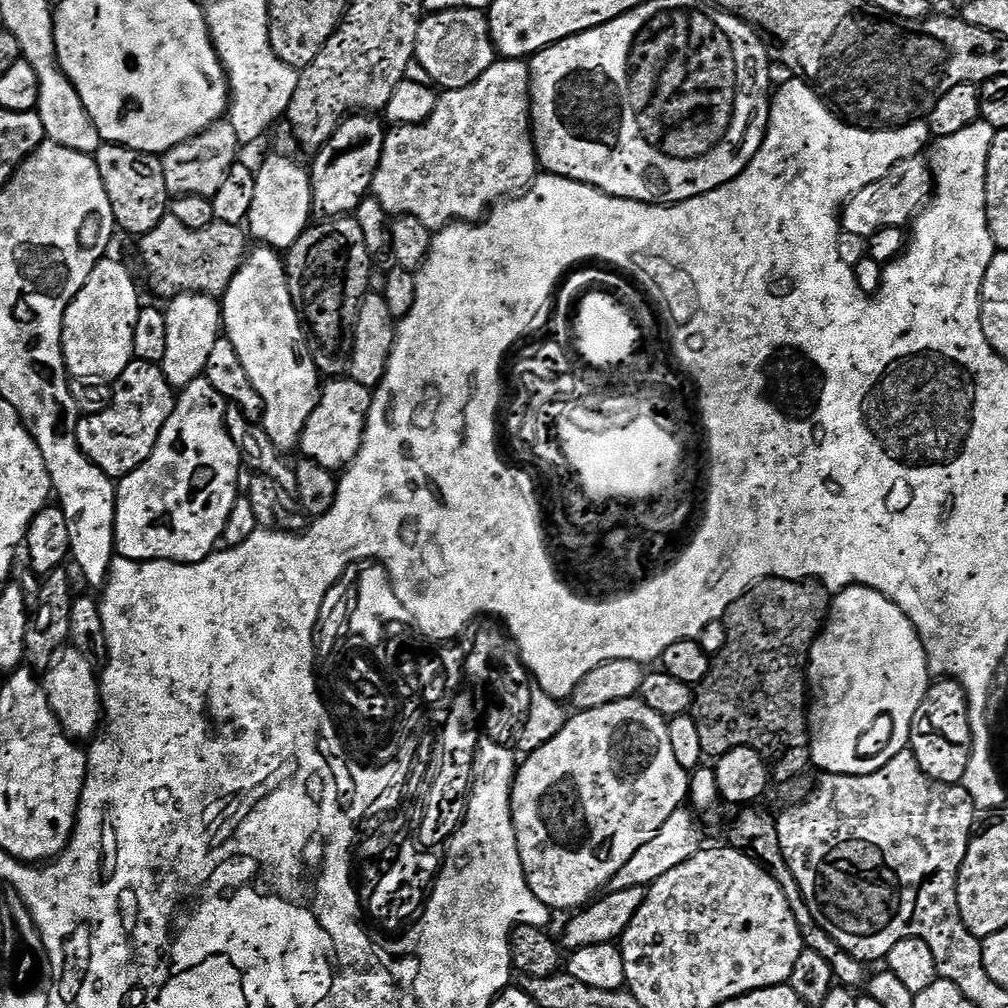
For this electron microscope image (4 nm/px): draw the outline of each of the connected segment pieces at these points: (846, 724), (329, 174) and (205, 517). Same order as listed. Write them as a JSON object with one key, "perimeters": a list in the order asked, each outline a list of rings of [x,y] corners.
{"perimeters":[[[[852,584],[839,589],[831,597],[828,618],[808,655],[811,767],[834,776],[870,774],[868,758],[860,756],[860,743],[883,716],[892,719],[892,729],[878,759],[881,764],[890,762],[890,758],[909,747],[910,726],[918,706],[922,706],[922,698],[926,698],[929,683],[928,655],[918,630],[904,611],[874,588]]],[[[352,114],[334,130],[319,152],[311,157],[312,210],[324,218],[335,218],[355,213],[365,196],[369,195],[382,158],[386,124],[376,114]]],[[[191,380],[188,385],[182,389],[183,394],[176,397],[176,409],[170,414],[166,426],[162,426],[162,434],[146,462],[138,466],[130,474],[119,477],[116,484],[116,556],[129,556],[131,560],[173,560],[176,564],[197,564],[217,551],[224,535],[226,518],[230,518],[230,510],[234,510],[234,502],[238,499],[236,492],[236,483],[240,480],[240,464],[242,468],[242,453],[240,448],[230,438],[228,433],[227,418],[228,408],[225,401],[220,398],[211,398],[212,400],[199,400],[196,395],[200,392],[202,384],[200,380]]]]}

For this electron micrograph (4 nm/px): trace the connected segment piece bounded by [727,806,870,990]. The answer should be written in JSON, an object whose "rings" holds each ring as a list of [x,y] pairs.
{"rings":[[[748,806],[737,812],[740,813],[737,814],[736,821],[733,822],[732,829],[728,832],[727,843],[740,852],[745,852],[757,864],[761,864],[772,875],[774,882],[782,886],[782,894],[786,894],[786,902],[790,902],[790,910],[798,922],[801,934],[804,935],[804,947],[814,950],[814,954],[822,954],[822,958],[830,962],[835,983],[853,990],[863,989],[870,976],[870,972],[864,969],[867,968],[865,961],[856,960],[849,952],[842,950],[842,946],[838,946],[838,942],[834,942],[834,938],[830,938],[830,934],[826,934],[826,930],[818,926],[814,914],[810,914],[810,906],[806,906],[802,886],[798,886],[798,878],[794,878],[782,854],[782,842],[778,842],[776,816],[773,813],[763,812],[760,806]]]}

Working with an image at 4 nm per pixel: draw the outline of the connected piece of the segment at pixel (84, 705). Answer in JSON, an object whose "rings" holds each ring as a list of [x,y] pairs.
{"rings":[[[71,646],[61,648],[43,673],[42,683],[54,714],[73,740],[88,742],[101,731],[102,705],[98,668],[90,662],[90,658],[82,654],[82,650]]]}

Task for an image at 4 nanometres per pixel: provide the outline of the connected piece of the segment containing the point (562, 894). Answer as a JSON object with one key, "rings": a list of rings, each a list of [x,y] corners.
{"rings":[[[633,698],[623,700],[622,702],[610,702],[606,706],[598,706],[594,710],[586,710],[585,712],[576,712],[569,715],[566,726],[562,726],[562,730],[558,730],[558,734],[554,734],[554,738],[550,738],[550,742],[546,742],[546,746],[538,746],[538,750],[527,753],[523,757],[524,765],[515,769],[516,781],[512,787],[512,817],[514,818],[514,834],[518,838],[518,854],[522,858],[522,870],[526,874],[526,882],[530,886],[530,890],[538,898],[538,902],[542,902],[549,910],[556,908],[572,908],[568,910],[579,910],[589,903],[593,898],[599,897],[611,885],[612,880],[618,874],[618,870],[622,870],[622,866],[626,866],[626,862],[630,862],[630,858],[641,846],[646,846],[646,842],[650,842],[650,838],[654,838],[654,834],[658,834],[658,830],[662,830],[662,822],[666,822],[666,818],[670,818],[670,814],[674,814],[679,808],[685,807],[686,801],[690,796],[690,772],[678,762],[678,758],[674,758],[674,746],[670,746],[670,734],[668,733],[668,720],[658,715],[654,710],[650,710],[650,706],[646,706],[643,700]]]}

